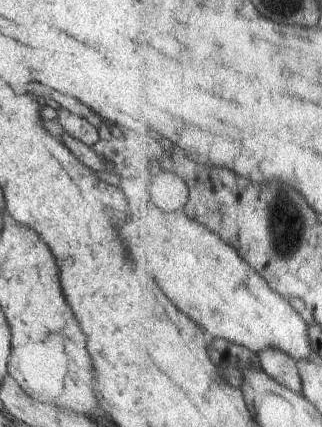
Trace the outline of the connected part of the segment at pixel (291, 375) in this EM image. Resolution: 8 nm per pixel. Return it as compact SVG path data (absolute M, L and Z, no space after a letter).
M269 348L259 355L263 369L278 379L282 384L304 394L304 381L299 367L299 360L290 356L286 351L277 348Z

